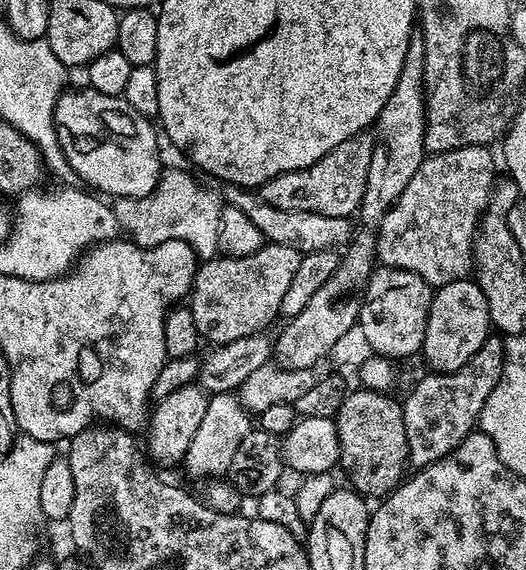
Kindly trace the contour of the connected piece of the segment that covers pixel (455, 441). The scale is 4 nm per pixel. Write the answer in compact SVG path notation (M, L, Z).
M489 334L482 349L474 353L469 366L457 371L427 373L417 381L416 388L408 396L403 396L408 462L413 468L428 467L446 457L472 434L482 413L482 405L486 405L486 397L490 397L504 375L504 345L505 340L499 334Z

